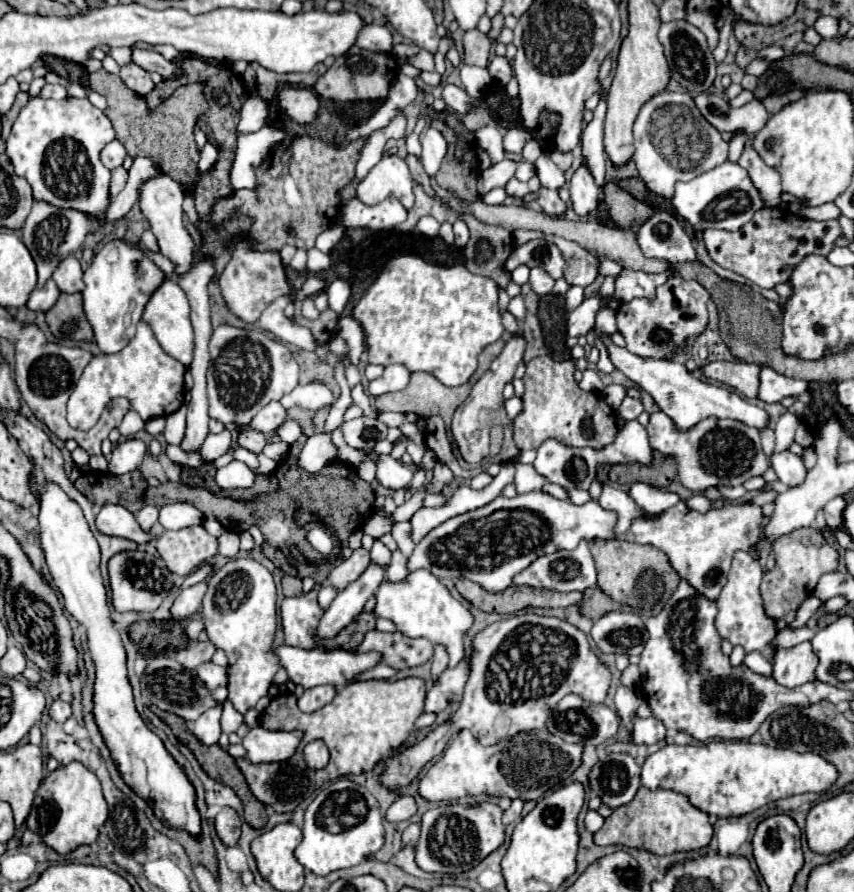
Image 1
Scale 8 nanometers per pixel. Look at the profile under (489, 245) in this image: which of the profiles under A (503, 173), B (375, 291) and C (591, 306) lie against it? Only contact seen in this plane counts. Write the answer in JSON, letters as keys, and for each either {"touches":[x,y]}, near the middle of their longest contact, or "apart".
{"A":"apart","B":{"touches":[482,275]},"C":"apart"}

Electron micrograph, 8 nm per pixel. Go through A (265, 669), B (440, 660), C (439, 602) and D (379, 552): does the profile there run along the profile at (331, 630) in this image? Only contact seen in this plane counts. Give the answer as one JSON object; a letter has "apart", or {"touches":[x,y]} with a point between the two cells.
{"A":"apart","B":"apart","C":{"touches":[379,585]},"D":{"touches":[378,565]}}

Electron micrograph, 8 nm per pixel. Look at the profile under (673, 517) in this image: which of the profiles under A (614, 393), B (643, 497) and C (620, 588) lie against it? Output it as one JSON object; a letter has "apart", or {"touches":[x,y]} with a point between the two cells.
{"A":"apart","B":{"touches":[671,507]},"C":{"touches":[660,551]}}

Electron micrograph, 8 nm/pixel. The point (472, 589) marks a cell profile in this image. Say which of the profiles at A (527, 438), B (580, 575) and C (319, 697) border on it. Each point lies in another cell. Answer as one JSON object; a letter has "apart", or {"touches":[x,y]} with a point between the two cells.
{"A":"apart","B":{"touches":[548,589]},"C":"apart"}

